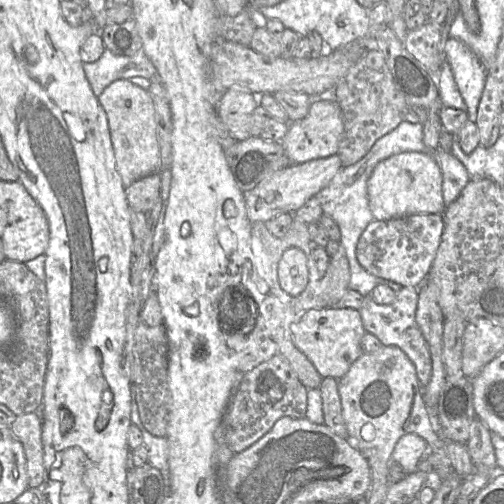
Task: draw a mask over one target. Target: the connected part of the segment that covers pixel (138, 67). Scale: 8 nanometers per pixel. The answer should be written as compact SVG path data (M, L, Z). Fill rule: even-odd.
M105 49L98 60L83 63L82 66L97 97L109 84L118 79L129 80L140 76L150 81L159 81L155 66L142 49L129 56L115 55Z

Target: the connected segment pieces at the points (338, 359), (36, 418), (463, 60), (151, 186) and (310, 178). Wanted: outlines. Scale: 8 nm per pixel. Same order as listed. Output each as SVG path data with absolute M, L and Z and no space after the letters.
M351 308L311 309L302 313L291 325L295 346L311 361L323 377L341 379L351 365L365 353L362 338L366 333L359 311Z
M36 412L18 415L9 426L25 451L28 487L36 488L44 479L41 416Z
M454 37L447 38L444 51L455 83L467 106L468 118L475 123L487 71L478 56Z
M152 173L142 177L125 188L129 207L133 210L147 213L159 199L160 176Z
M334 154L326 158L292 164L272 174L258 184L253 190L243 193L247 218L251 223L266 223L274 216L281 213L294 214L310 198L316 196L319 191L327 186L341 167L342 163L339 155Z

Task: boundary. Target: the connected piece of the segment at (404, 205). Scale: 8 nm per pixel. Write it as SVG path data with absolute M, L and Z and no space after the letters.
M403 152L381 161L367 182L374 219L390 220L412 214L442 214L442 176L431 152Z

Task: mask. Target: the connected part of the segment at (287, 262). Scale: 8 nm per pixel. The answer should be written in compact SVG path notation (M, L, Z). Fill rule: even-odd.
M298 248L286 250L278 264L278 281L281 288L291 296L301 294L309 280L306 256Z

